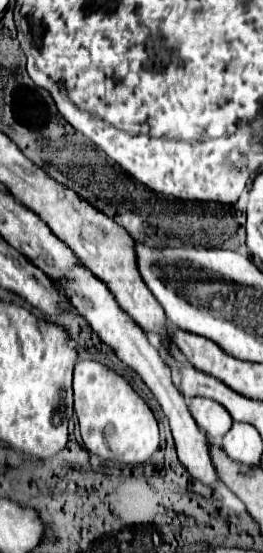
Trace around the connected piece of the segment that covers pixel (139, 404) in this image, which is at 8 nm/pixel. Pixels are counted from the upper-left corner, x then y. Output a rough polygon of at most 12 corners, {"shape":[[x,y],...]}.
{"shape":[[97,361],[73,371],[85,447],[119,463],[159,449],[149,405]]}

